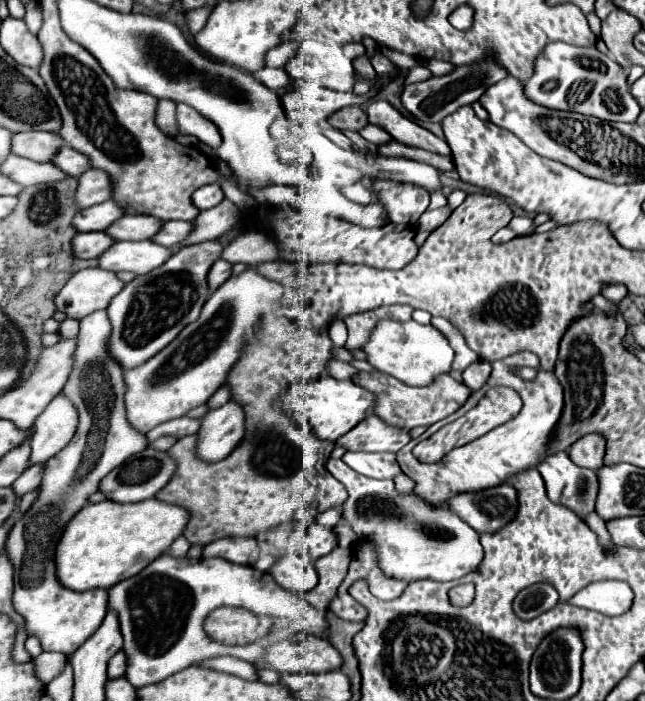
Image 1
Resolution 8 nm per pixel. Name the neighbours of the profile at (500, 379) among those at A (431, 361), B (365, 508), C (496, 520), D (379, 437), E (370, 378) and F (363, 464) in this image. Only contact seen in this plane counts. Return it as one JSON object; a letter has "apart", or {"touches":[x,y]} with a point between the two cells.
{"A":"apart","B":{"touches":[427,502]},"C":{"touches":[475,491]},"D":{"touches":[404,446]},"E":{"touches":[438,421]},"F":{"touches":[398,463]}}

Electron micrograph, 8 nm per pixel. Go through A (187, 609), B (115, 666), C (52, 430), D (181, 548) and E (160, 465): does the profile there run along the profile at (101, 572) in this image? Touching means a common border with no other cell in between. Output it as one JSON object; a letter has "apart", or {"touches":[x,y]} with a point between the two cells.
{"A":{"touches":[139,571]},"B":"apart","C":"apart","D":{"touches":[173,541]},"E":{"touches":[129,503]}}

